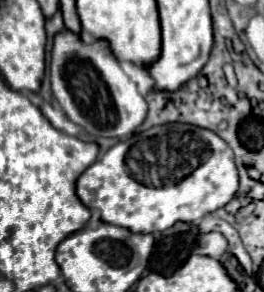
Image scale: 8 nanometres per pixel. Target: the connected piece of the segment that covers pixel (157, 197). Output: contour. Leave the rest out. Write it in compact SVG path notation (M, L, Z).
M186 123L156 125L116 143L78 179L78 197L86 207L100 209L102 221L126 227L134 233L156 233L172 227L176 221L192 223L202 219L206 213L214 213L224 207L236 191L238 169L234 165L232 149L214 131Z

